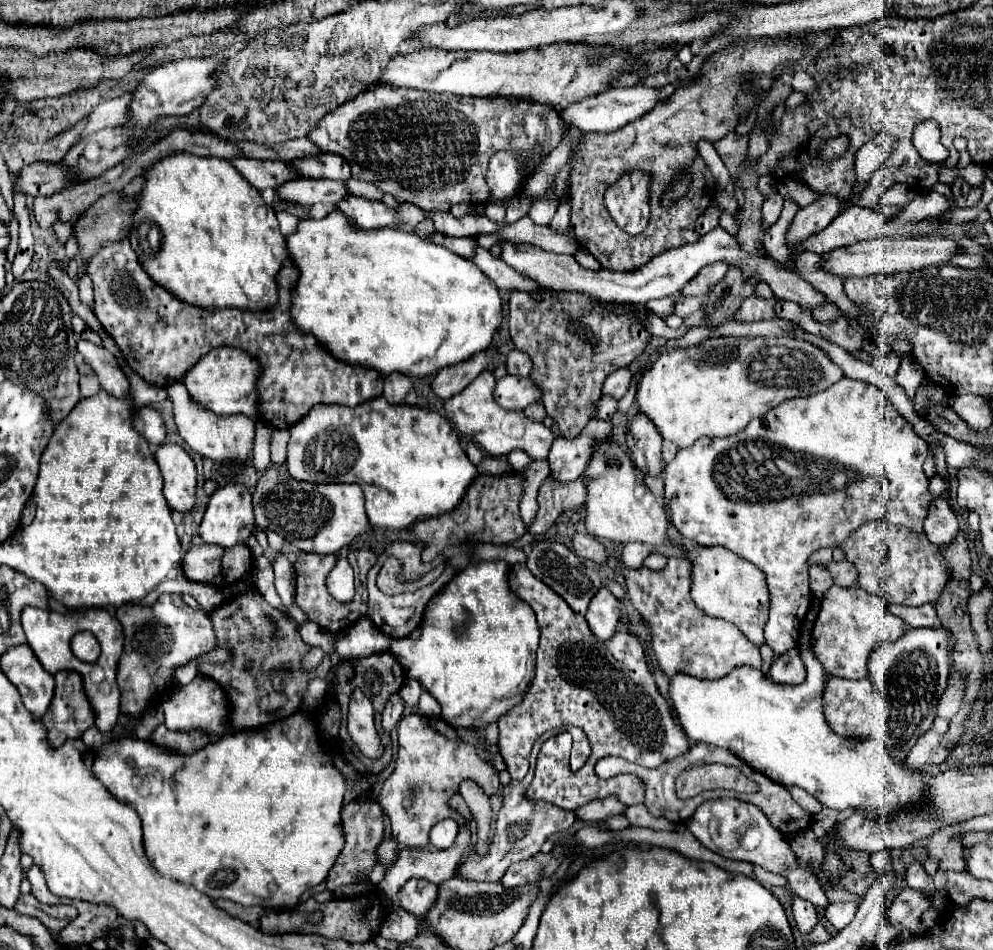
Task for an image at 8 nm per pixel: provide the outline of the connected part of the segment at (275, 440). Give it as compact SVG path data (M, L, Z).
M274 430L270 440L270 456L274 466L282 466L286 460L286 444L288 444L288 430Z

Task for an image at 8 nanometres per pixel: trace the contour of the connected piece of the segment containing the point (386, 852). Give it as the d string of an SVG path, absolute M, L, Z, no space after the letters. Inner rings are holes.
M382 842L378 846L378 862L386 868L396 860L396 854L398 854L398 848L394 842Z

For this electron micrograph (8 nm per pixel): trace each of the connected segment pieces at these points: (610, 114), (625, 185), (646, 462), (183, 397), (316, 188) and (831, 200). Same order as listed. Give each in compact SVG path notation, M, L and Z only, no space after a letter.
M636 84L630 88L610 88L598 96L586 98L582 102L576 102L572 106L568 106L562 112L562 120L568 126L578 126L582 132L614 132L638 118L642 118L644 114L648 114L654 106L658 106L658 102L666 102L666 98L670 98L670 94L674 94L674 86L662 86L662 88L652 88L652 86L644 86L644 84Z
M634 170L612 184L604 196L604 204L614 216L614 222L632 236L640 234L650 218L648 186L650 176Z
M634 414L626 426L626 446L632 462L644 474L658 476L664 468L662 460L662 436L658 428L650 424L646 414Z
M174 384L168 388L168 396L174 404L174 420L178 426L180 436L186 440L186 444L198 452L204 458L210 458L212 462L242 462L246 464L252 450L254 450L254 430L256 430L256 418L234 414L234 416L216 416L208 410L202 410L190 402L190 396L182 384Z
M298 178L282 184L276 188L282 200L302 204L302 206L312 206L316 202L322 202L326 206L334 206L334 202L340 202L346 198L348 188L344 182L334 182L334 180L312 180L312 178Z
M820 194L816 202L798 210L786 238L790 238L790 242L798 242L814 232L820 232L840 214L840 210L842 202L836 194Z

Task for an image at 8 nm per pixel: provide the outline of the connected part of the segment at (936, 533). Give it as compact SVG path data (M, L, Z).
M944 496L934 498L930 504L930 510L928 510L928 516L924 520L926 536L934 544L944 546L956 538L954 534L958 534L958 530L960 530L960 526L958 526L956 514L948 506L948 500Z

